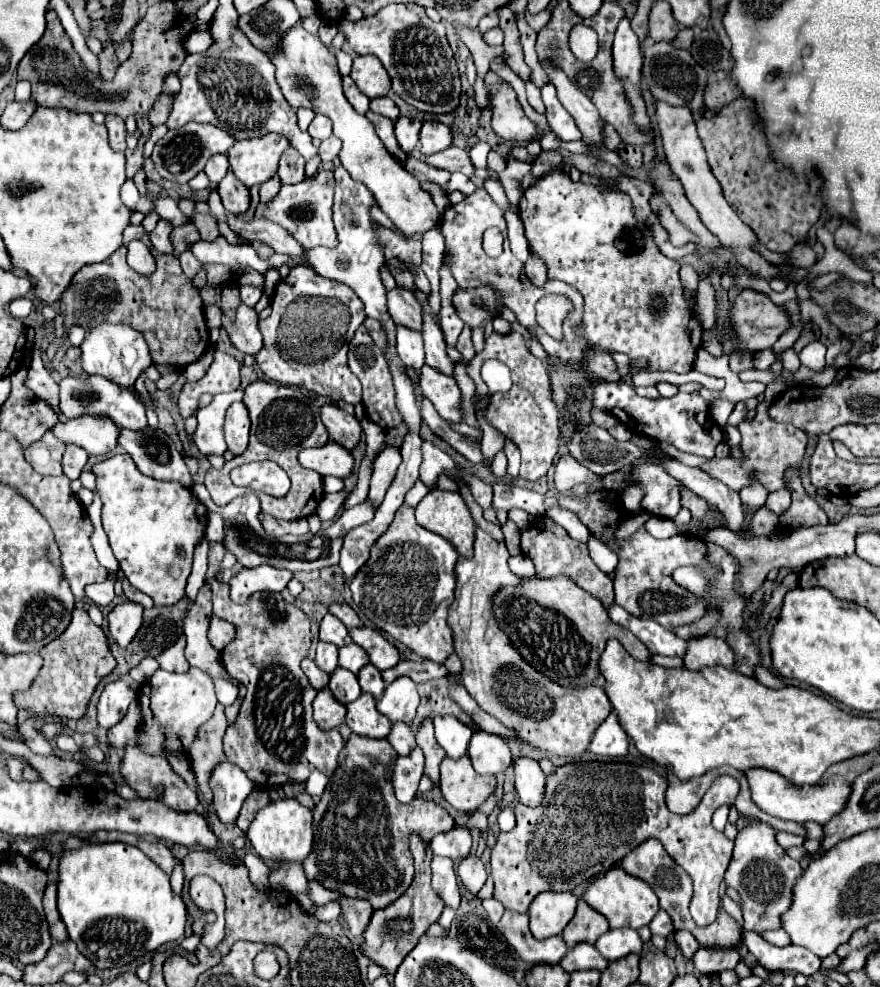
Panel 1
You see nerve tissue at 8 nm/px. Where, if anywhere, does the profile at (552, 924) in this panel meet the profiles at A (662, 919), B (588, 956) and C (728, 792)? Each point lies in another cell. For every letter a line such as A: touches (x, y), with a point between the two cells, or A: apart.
A: apart
B: apart
C: touches (544, 891)

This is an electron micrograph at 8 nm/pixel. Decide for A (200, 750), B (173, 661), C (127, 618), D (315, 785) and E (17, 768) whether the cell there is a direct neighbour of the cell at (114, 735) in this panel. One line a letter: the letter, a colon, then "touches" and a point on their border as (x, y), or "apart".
A: apart
B: apart
C: apart
D: apart
E: apart

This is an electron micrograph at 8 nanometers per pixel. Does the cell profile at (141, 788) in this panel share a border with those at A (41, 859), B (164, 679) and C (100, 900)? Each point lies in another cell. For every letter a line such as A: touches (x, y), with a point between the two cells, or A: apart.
A: apart
B: touches (147, 753)
C: apart

